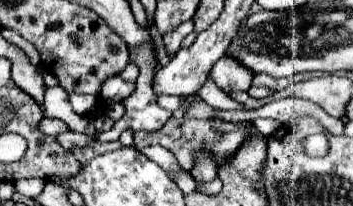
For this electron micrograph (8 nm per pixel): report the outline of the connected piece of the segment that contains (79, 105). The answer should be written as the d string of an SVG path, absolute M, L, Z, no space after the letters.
M69 93L69 101L79 115L89 115L89 109L99 101L99 95L75 95Z

